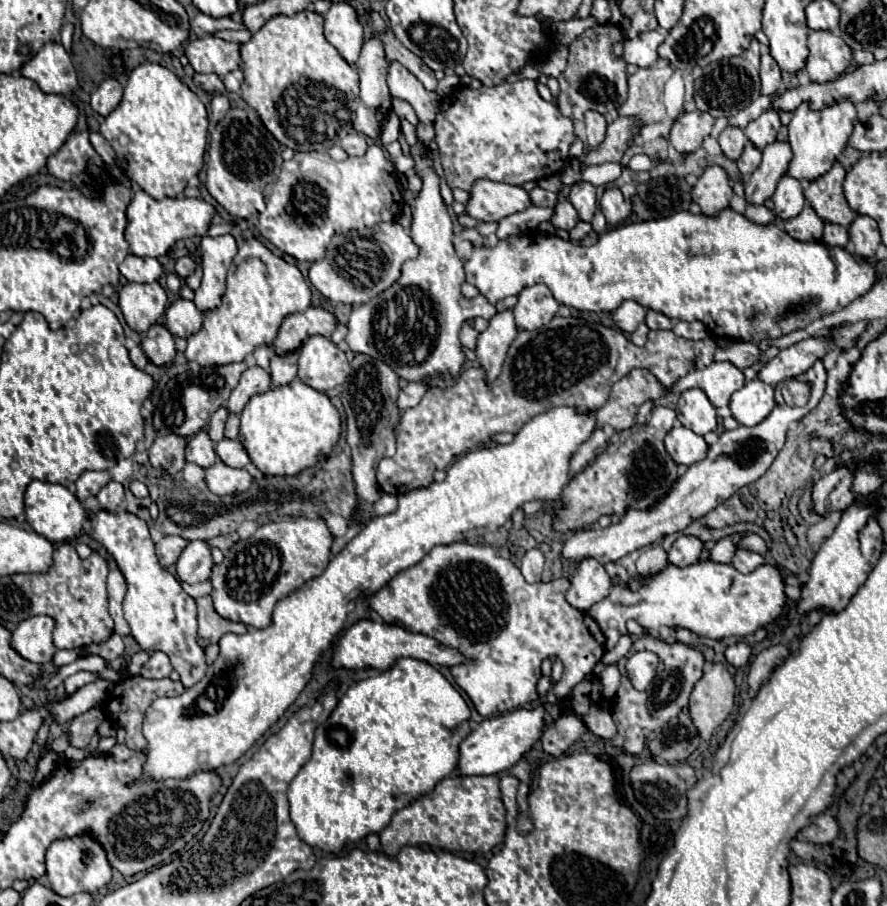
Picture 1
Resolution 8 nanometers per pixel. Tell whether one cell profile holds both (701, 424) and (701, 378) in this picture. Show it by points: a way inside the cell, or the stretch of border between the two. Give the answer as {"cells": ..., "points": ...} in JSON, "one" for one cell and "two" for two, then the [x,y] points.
{"cells":"two","points":[[677,393],[686,391],[687,389],[701,389],[701,391],[705,393],[705,395],[709,398],[711,405],[713,405],[713,407],[716,408]]}

